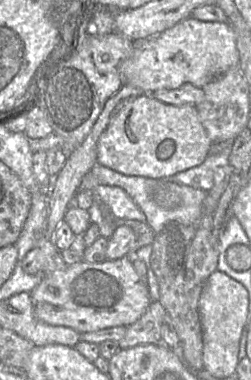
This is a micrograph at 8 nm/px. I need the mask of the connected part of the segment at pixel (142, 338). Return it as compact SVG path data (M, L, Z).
M151 302L149 308L138 321L127 327L124 338L119 341L121 349L131 348L142 344L161 343L161 323L167 311L161 302Z

